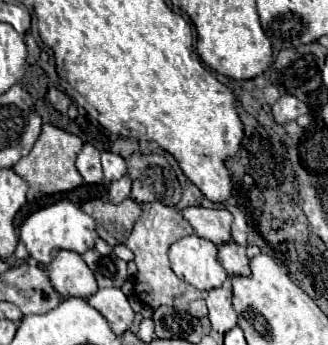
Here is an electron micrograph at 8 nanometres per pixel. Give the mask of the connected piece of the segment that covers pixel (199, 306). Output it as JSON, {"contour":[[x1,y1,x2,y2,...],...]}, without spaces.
{"contour":[[158,201,144,203,142,209,144,209,142,217,136,221,130,237,124,243,136,255,134,261,136,261,136,267,138,267,138,275,136,275,134,291,138,295,138,299,152,309,158,309,160,305,170,305,178,311,186,311,192,317,202,319,206,315,206,303,204,303,202,293,196,287,190,287,188,283,182,283,174,275,174,271,170,269,170,263,168,263,168,247,174,241,192,233,190,223,186,223,186,219,182,219,182,213,178,209,162,205]]}

